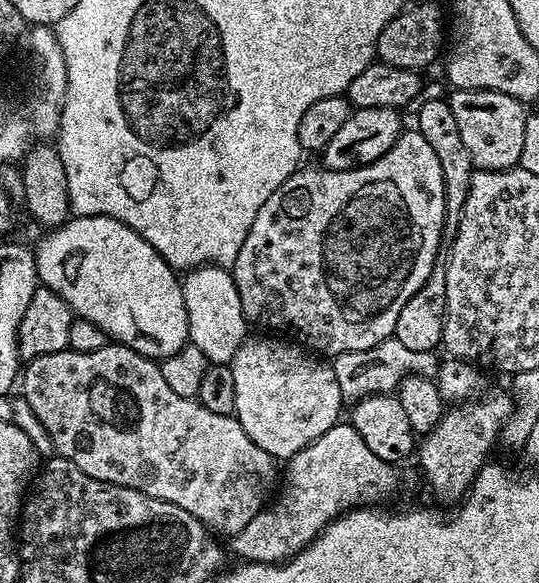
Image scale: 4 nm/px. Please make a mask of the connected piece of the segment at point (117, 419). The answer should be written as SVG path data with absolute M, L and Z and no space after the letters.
M108 342L102 350L93 352L65 350L46 354L27 361L25 368L28 369L22 372L23 399L27 400L30 410L34 410L53 446L60 451L57 453L78 466L78 470L90 474L90 478L133 488L150 498L170 502L217 533L240 532L269 503L276 484L277 461L249 438L235 416L210 414L199 399L174 394L174 390L166 386L157 361L139 356L124 344Z

